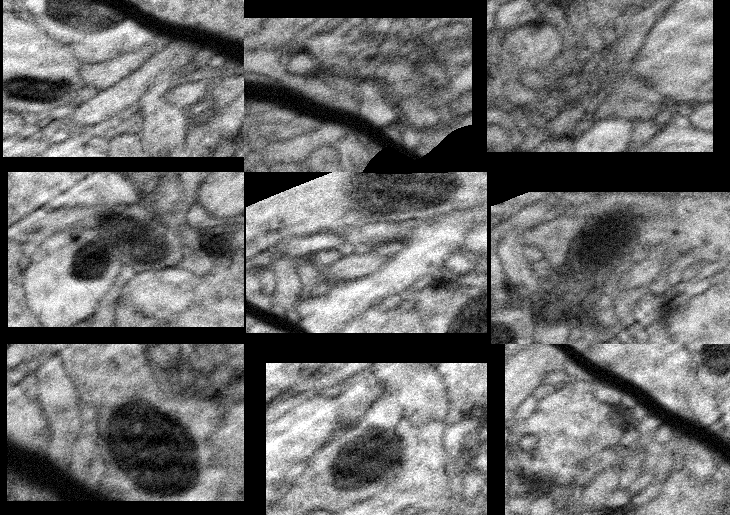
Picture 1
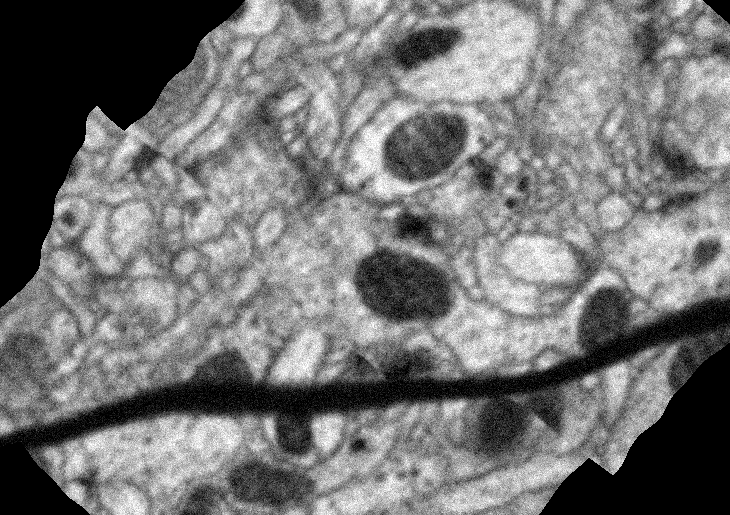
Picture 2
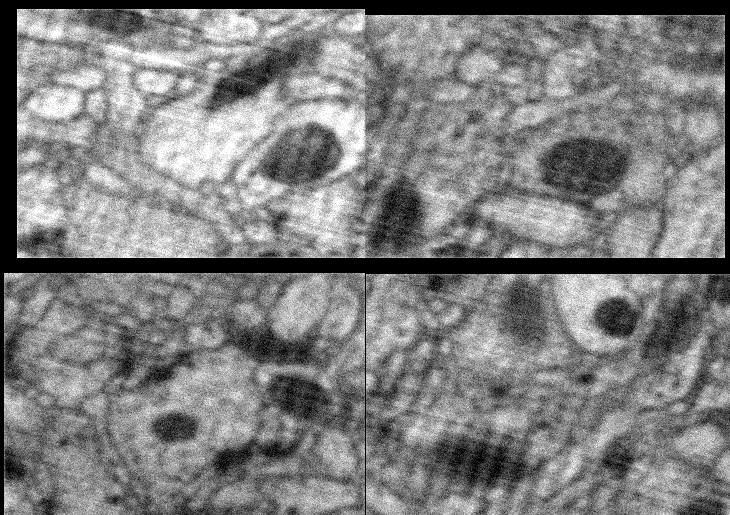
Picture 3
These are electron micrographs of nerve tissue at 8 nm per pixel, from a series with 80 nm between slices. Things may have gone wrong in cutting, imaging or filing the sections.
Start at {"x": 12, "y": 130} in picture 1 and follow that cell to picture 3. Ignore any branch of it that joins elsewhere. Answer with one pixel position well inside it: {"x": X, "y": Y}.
{"x": 155, "y": 83}

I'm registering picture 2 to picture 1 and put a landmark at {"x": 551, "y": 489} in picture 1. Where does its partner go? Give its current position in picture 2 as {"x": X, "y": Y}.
{"x": 698, "y": 52}

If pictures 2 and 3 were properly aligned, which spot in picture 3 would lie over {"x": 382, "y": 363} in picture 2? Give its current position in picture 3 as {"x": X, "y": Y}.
{"x": 461, "y": 249}

